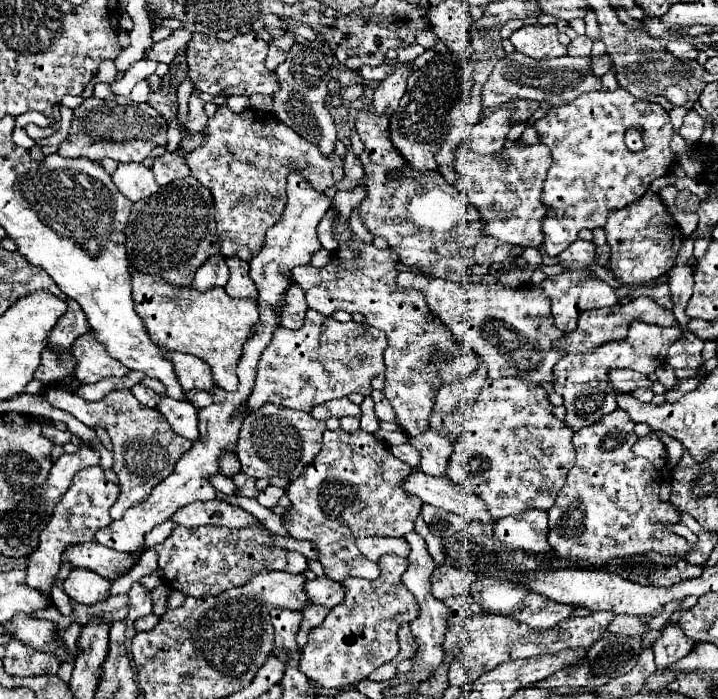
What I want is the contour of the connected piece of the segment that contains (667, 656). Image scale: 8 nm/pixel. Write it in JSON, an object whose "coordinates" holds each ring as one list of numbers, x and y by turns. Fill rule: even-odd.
{"coordinates":[[676,623,666,625,662,629,662,637,652,645,652,651,656,657,656,667,666,669,668,665,672,665,672,661,678,661,680,657,684,657,684,653,688,653,688,649,692,649,692,645,696,645,696,643,692,639,688,639]]}

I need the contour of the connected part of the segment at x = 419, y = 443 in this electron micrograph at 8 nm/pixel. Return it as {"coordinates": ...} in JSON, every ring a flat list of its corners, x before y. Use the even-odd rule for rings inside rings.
{"coordinates":[[428,427,418,437,408,437,408,443,420,451,420,469,426,475,446,475,446,463,452,455,452,441,448,441,444,433,438,433,432,427]]}

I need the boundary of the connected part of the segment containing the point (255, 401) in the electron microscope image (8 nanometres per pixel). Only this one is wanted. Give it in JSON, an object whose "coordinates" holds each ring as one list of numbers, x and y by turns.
{"coordinates":[[308,309,300,329,276,329,272,345,264,349,258,361,256,385,248,397,248,405,244,405,244,413,262,407,268,401,310,413,316,405,350,393,370,395,372,377,386,369,382,361,384,349,386,337,380,329,356,321,338,323,332,317,324,317,314,309]]}

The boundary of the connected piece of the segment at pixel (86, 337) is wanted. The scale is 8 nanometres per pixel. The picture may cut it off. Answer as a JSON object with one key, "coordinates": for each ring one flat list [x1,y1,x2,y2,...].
{"coordinates":[[92,331,76,337,72,345,72,355,76,359,74,375,80,383,98,383,100,379,110,375,124,377,130,371,126,365,104,353,102,345,96,341,96,335]]}

